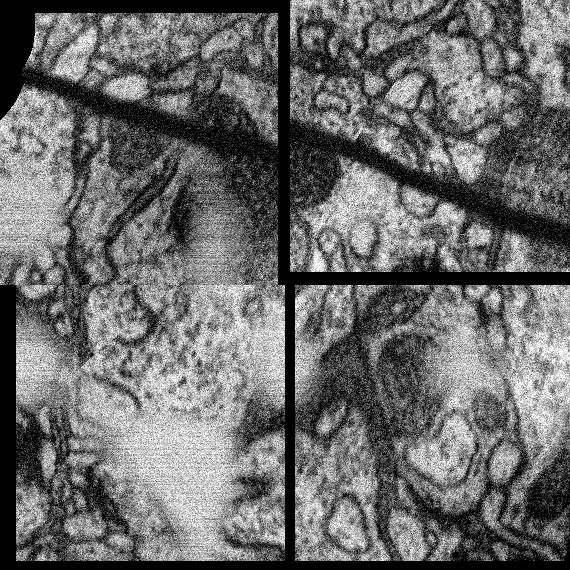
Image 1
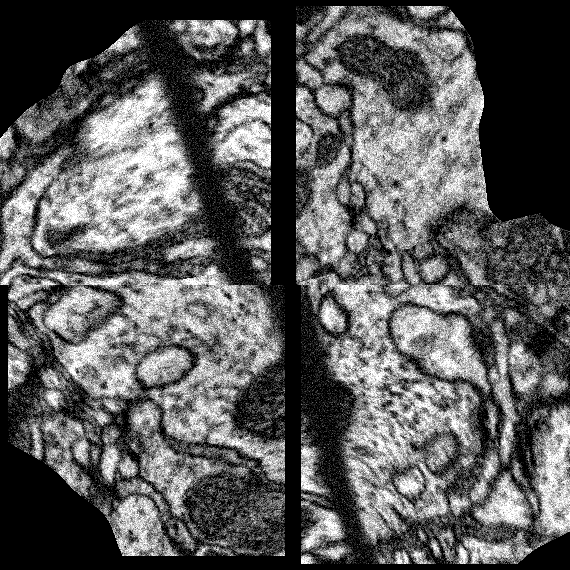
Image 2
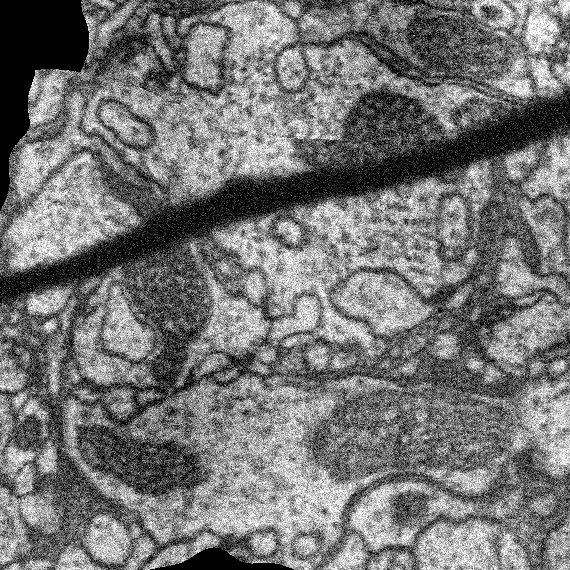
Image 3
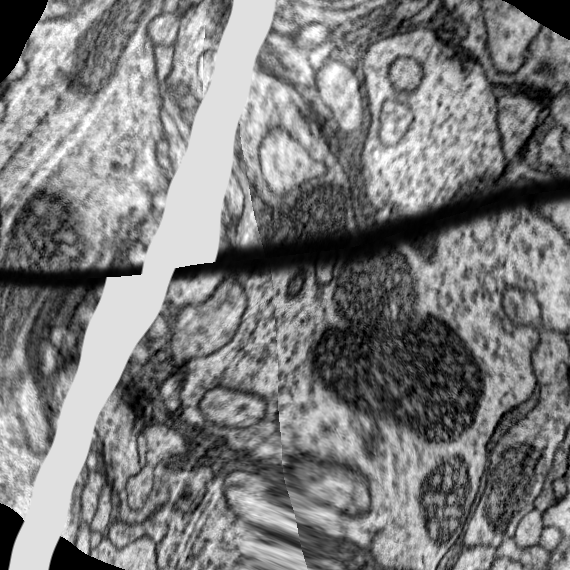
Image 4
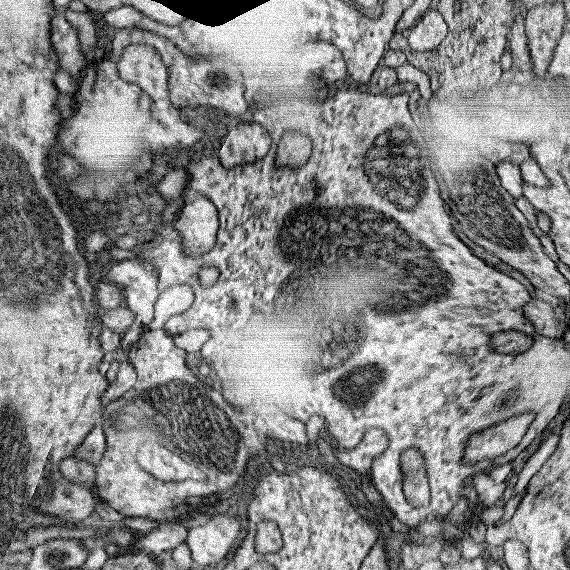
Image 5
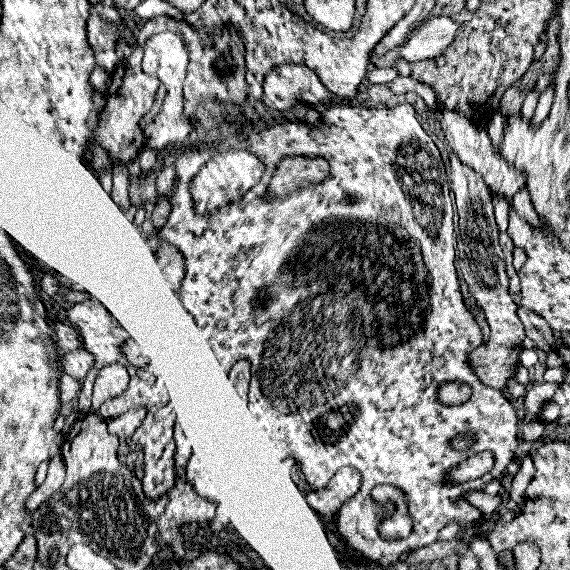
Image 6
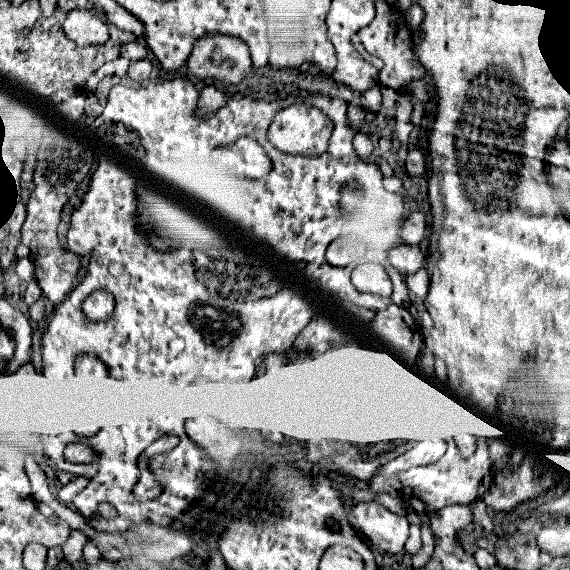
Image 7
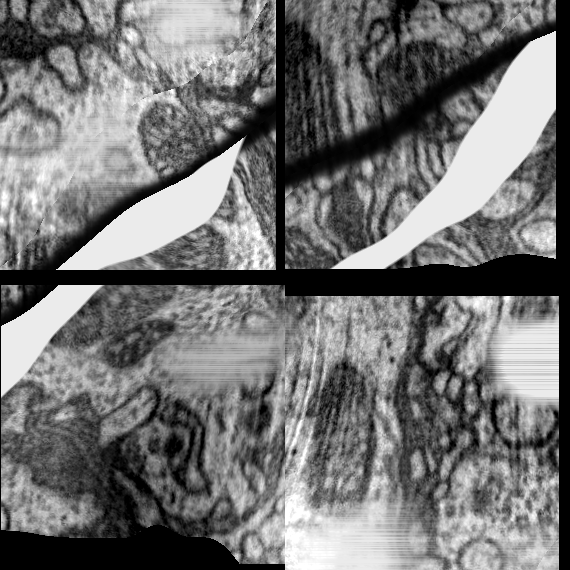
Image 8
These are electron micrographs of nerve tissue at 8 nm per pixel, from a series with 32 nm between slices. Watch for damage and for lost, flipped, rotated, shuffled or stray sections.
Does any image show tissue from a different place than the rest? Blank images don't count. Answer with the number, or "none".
none

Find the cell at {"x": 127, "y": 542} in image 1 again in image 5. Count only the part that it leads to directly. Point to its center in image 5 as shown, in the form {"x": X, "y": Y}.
{"x": 431, "y": 569}

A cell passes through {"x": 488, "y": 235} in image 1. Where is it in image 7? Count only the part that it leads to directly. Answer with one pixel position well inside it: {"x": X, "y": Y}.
{"x": 405, "y": 258}

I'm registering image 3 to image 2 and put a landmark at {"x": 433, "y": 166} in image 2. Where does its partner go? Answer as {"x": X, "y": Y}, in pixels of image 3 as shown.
{"x": 253, "y": 453}

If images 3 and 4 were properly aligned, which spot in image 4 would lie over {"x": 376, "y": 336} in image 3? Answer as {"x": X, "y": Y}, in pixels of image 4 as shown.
{"x": 185, "y": 298}

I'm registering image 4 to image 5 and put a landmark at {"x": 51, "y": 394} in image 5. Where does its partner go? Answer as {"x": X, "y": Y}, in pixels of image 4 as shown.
{"x": 113, "y": 133}

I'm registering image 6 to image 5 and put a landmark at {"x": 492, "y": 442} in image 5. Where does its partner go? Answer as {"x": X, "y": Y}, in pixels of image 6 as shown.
{"x": 467, "y": 471}

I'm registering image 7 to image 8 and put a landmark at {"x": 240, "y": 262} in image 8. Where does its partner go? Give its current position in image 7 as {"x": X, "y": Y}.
{"x": 118, "y": 220}

